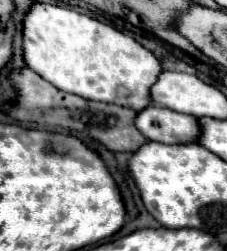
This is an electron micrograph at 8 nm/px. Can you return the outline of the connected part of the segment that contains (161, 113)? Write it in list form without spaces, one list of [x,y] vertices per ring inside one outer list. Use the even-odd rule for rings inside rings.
[[[150,104],[138,112],[136,128],[146,140],[162,144],[192,144],[200,136],[200,120],[196,116],[180,114],[158,104]]]

